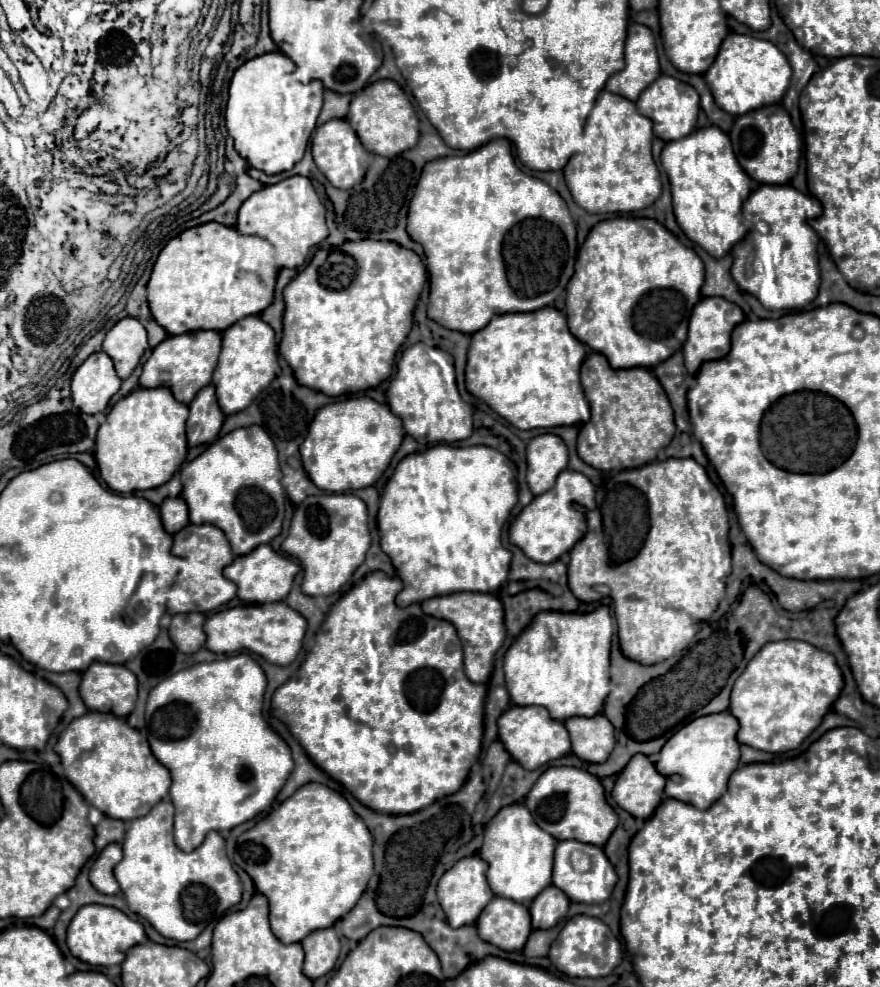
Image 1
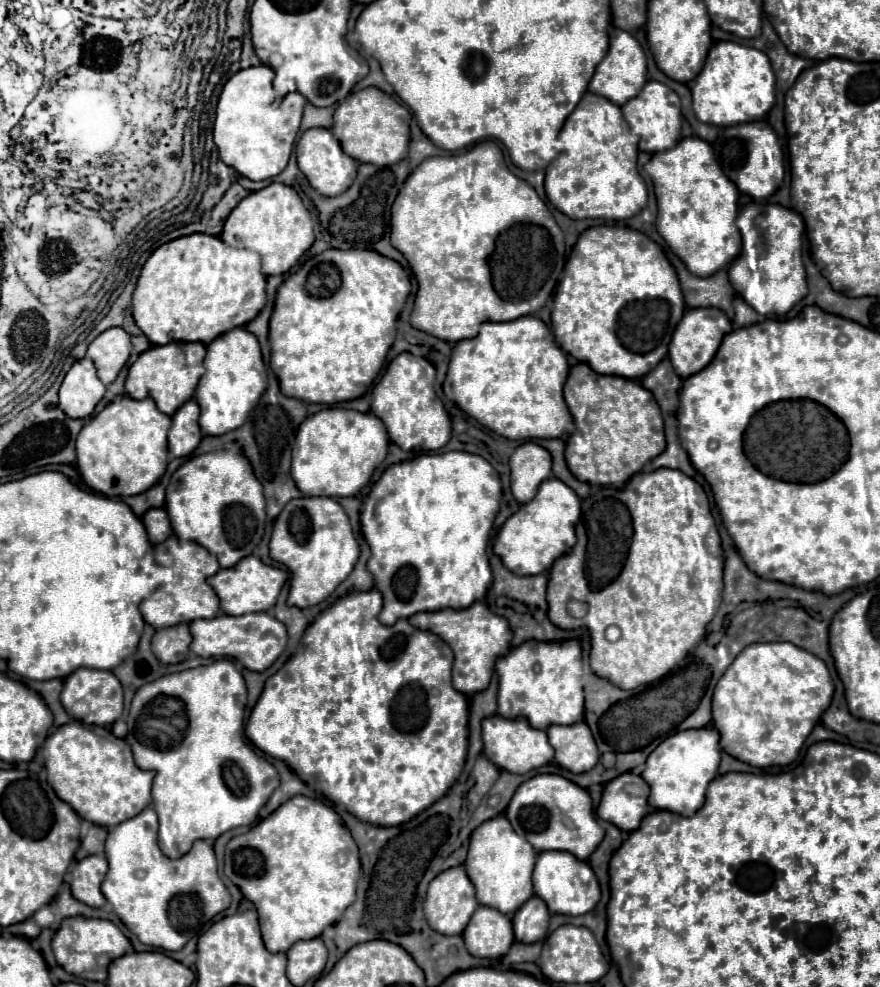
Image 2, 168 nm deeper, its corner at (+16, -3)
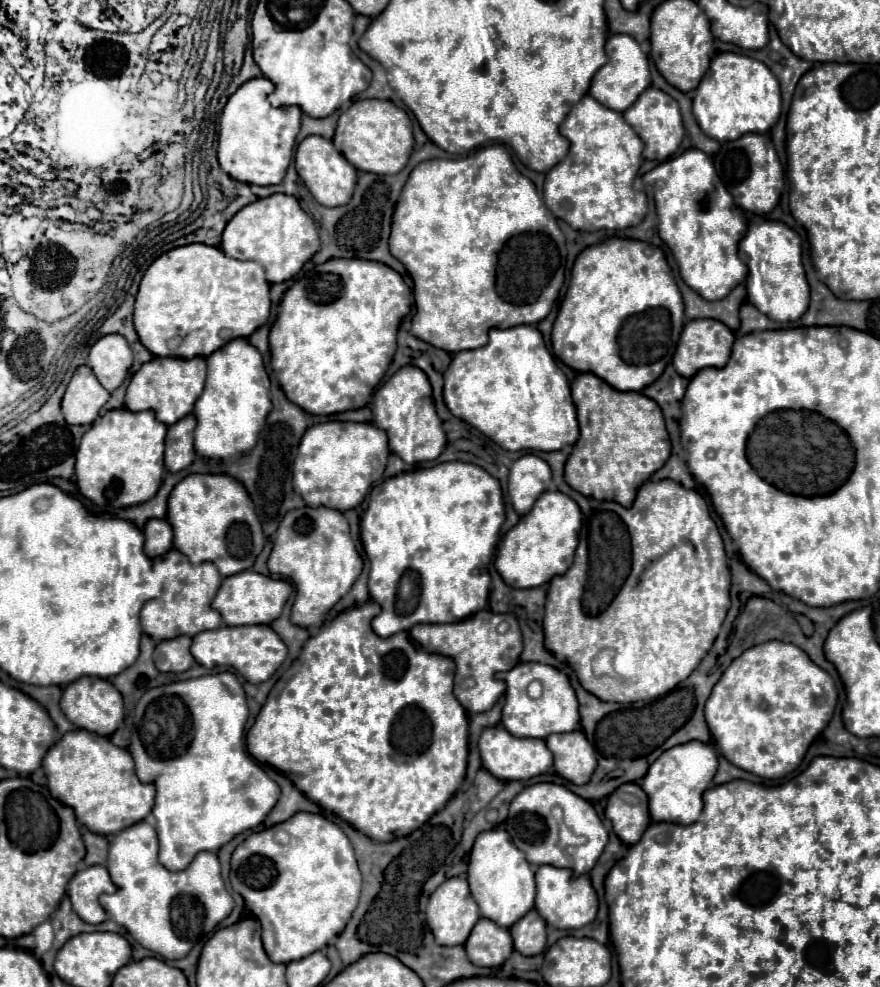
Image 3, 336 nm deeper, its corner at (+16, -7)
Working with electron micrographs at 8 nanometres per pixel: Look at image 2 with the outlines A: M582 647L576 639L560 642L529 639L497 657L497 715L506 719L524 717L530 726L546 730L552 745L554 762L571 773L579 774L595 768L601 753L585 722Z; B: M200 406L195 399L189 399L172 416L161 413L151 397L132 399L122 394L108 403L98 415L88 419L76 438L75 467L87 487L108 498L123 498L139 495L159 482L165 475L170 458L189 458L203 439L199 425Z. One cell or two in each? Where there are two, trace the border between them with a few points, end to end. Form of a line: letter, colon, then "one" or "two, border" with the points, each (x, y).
A: two, border (584, 720), (564, 725), (552, 724), (547, 730)
B: two, border (171, 416), (166, 434), (167, 449), (170, 457)

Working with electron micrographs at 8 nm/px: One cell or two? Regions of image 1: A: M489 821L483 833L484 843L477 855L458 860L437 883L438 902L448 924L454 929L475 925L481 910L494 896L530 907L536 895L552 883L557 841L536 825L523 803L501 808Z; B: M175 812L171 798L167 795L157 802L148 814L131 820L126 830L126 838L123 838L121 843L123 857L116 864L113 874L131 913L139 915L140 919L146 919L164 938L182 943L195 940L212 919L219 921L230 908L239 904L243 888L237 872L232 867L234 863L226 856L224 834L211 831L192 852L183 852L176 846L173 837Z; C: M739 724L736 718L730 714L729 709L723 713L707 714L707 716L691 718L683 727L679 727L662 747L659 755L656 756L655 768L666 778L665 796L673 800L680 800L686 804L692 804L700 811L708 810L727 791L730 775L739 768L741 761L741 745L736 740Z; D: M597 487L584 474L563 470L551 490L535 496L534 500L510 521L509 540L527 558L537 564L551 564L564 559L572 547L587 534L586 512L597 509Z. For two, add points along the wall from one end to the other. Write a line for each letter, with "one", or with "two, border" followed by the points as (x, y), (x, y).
A: two, border (477, 856), (487, 863), (485, 871), (486, 881), (495, 895)
B: one
C: one
D: one

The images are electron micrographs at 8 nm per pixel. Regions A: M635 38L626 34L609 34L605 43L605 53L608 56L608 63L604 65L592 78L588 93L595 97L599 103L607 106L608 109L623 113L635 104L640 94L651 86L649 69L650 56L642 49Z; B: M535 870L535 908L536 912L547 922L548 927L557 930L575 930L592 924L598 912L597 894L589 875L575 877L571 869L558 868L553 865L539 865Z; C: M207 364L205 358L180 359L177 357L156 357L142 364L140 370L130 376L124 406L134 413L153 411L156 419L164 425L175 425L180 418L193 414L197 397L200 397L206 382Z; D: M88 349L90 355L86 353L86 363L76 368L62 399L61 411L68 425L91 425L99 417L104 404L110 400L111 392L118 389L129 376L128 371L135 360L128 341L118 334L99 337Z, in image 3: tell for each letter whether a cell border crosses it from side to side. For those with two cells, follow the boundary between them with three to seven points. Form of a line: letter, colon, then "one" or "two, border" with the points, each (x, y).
A: one
B: one
C: one
D: two, border (86, 363), (96, 379), (110, 392)

